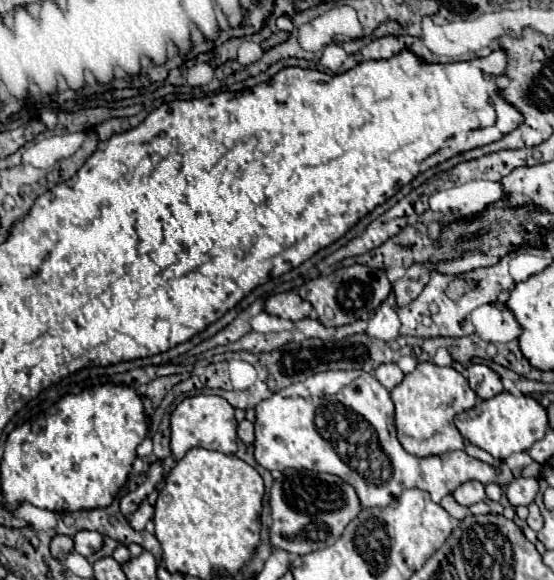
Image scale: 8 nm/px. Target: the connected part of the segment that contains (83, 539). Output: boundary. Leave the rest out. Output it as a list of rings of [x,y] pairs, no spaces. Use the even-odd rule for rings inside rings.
[[[79,531],[79,533],[75,533],[73,541],[75,541],[75,551],[81,553],[83,557],[95,553],[103,545],[103,537],[99,533],[91,533],[91,531]]]

